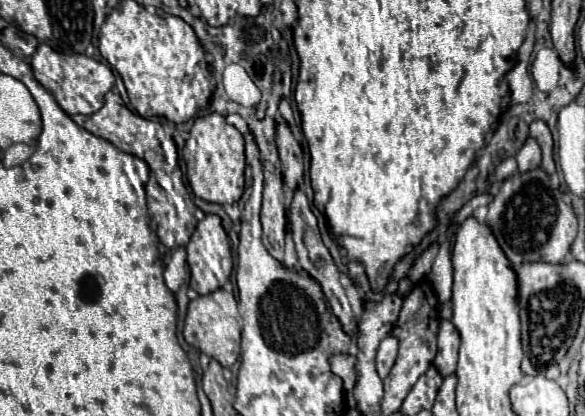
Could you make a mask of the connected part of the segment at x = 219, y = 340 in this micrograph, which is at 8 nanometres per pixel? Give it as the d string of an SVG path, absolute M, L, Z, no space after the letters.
M216 290L208 296L198 296L188 304L188 314L184 322L184 340L194 346L196 350L208 354L210 358L218 360L224 368L232 366L241 354L242 319L236 300L226 290Z

